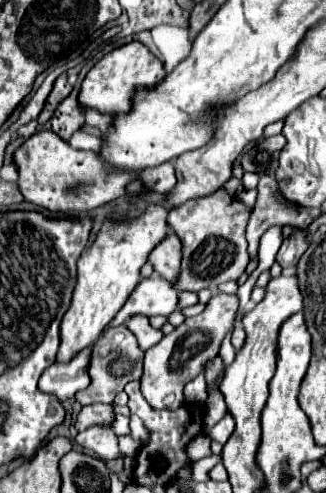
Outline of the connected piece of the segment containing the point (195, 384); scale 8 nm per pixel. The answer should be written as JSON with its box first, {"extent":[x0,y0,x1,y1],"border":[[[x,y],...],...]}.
{"extent":[184,373,208,405],"border":[[[200,373],[198,377],[194,377],[192,381],[186,383],[186,387],[184,387],[184,395],[186,395],[186,401],[190,401],[190,403],[200,403],[200,405],[206,403],[208,393],[206,393],[204,373]]]}

